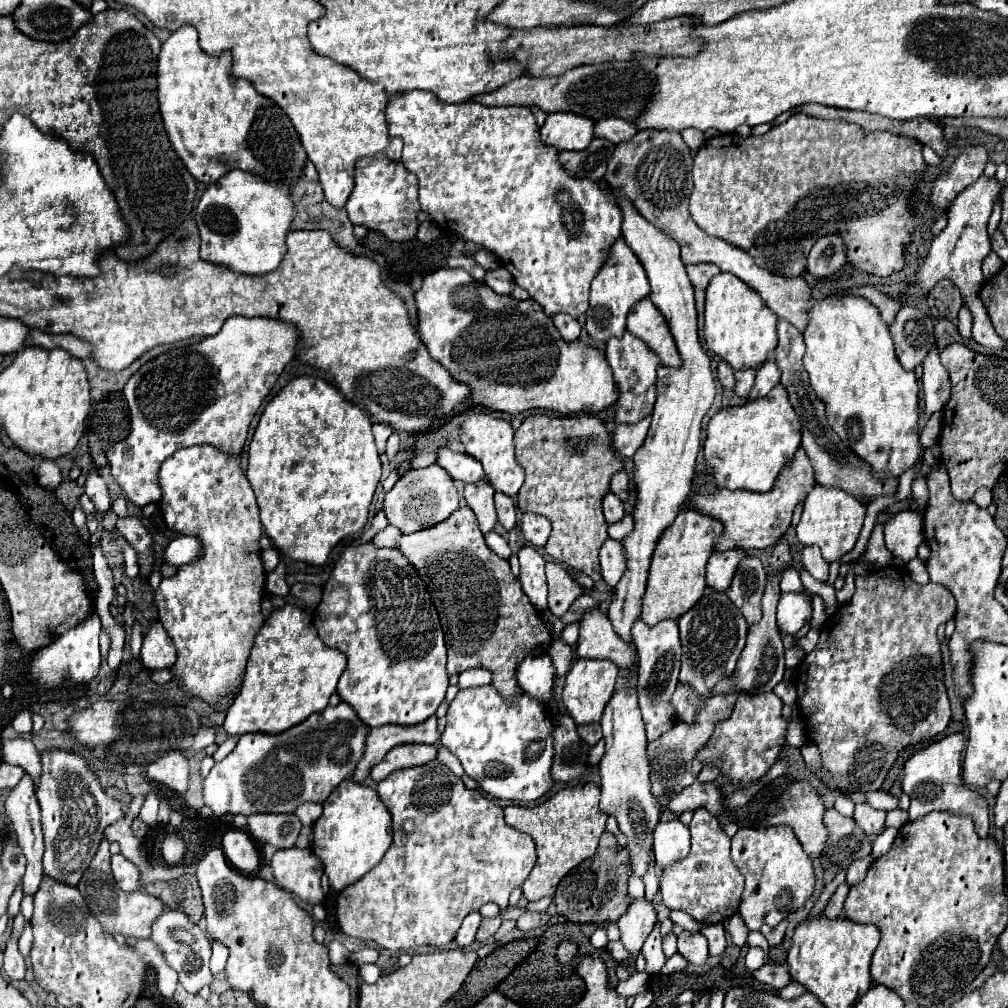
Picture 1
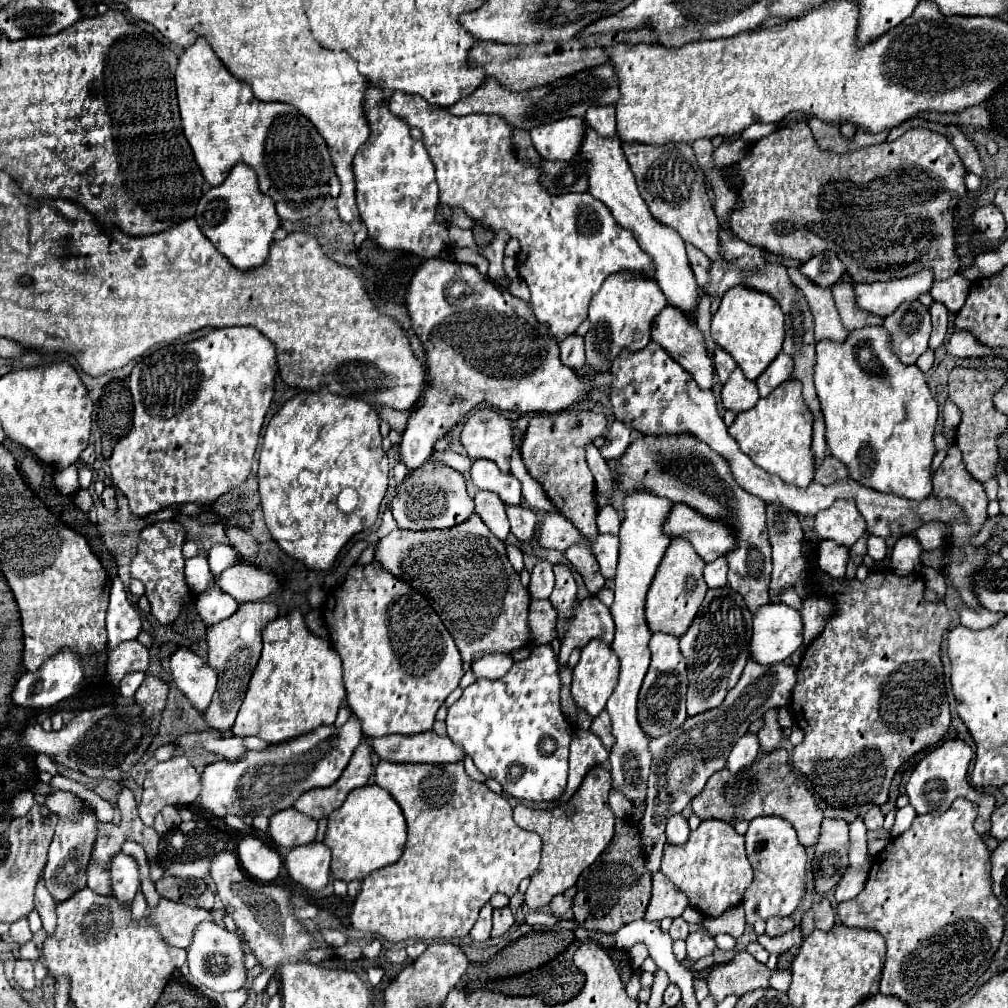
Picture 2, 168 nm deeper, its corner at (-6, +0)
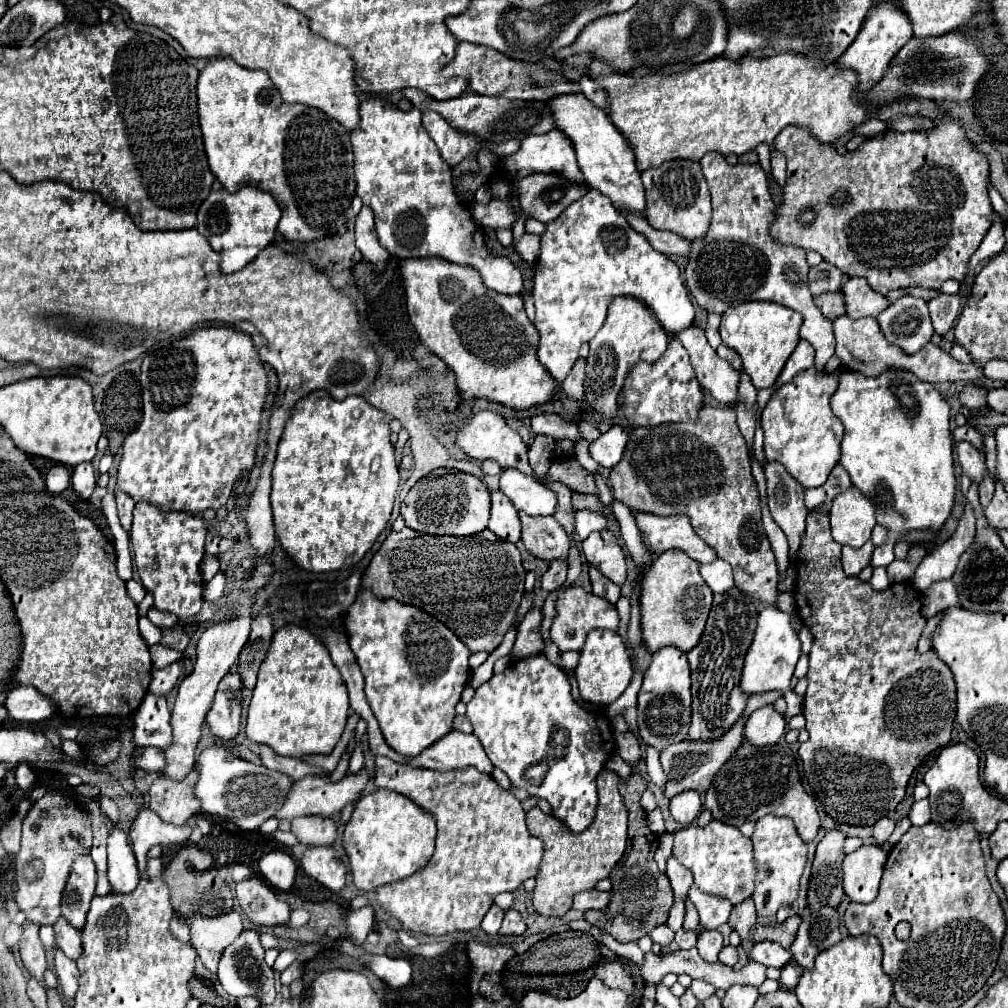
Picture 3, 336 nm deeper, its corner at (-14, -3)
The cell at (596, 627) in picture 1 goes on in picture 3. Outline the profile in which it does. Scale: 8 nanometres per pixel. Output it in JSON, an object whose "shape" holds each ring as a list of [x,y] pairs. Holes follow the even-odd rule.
{"shape":[[[580,586],[568,588],[564,594],[558,596],[556,604],[558,604],[558,612],[556,612],[556,618],[550,628],[550,638],[562,652],[566,652],[566,650],[580,652],[584,648],[584,640],[586,640],[586,634],[590,634],[590,630],[602,628],[602,630],[618,632],[620,616],[616,612],[616,606],[612,606],[606,598],[600,598],[600,596],[594,596],[586,590],[582,590]]]}

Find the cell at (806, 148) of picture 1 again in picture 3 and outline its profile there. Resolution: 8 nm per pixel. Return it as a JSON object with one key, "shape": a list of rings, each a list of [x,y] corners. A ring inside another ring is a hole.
{"shape":[[[944,120],[940,122],[932,132],[894,132],[886,130],[874,138],[868,138],[864,146],[860,146],[854,152],[848,152],[844,156],[838,156],[834,148],[828,144],[820,142],[806,130],[804,126],[786,126],[776,138],[774,138],[774,148],[786,156],[786,184],[782,188],[782,204],[776,206],[774,222],[770,224],[770,236],[778,244],[794,244],[798,248],[804,248],[806,252],[818,252],[826,262],[834,264],[840,268],[846,276],[864,276],[868,284],[878,290],[880,294],[888,294],[896,288],[906,288],[906,286],[922,286],[922,288],[940,288],[946,280],[962,280],[966,272],[966,264],[970,256],[976,252],[980,246],[982,238],[990,230],[992,224],[992,204],[988,198],[988,162],[986,156],[976,152],[972,148],[972,142],[966,138],[964,128],[956,120]]]}

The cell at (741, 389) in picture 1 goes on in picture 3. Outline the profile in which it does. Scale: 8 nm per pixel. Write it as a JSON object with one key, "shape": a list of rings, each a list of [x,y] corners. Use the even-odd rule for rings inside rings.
{"shape":[[[742,370],[740,372],[740,384],[738,384],[738,398],[734,402],[734,410],[738,416],[738,428],[742,436],[746,438],[746,444],[752,446],[754,430],[756,430],[756,412],[758,412],[758,402],[756,402],[758,390],[750,382],[750,376]]]}

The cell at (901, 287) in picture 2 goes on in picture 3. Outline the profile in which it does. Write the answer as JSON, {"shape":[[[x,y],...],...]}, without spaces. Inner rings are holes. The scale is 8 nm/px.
{"shape":[[[850,278],[842,292],[846,294],[846,314],[854,320],[878,318],[890,306],[890,300],[872,290],[864,278]]]}

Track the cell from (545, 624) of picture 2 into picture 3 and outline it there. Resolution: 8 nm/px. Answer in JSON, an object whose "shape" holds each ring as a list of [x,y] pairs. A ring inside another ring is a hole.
{"shape":[[[532,606],[516,632],[516,644],[512,648],[512,658],[526,658],[530,654],[544,650],[544,638],[540,634],[542,610]]]}

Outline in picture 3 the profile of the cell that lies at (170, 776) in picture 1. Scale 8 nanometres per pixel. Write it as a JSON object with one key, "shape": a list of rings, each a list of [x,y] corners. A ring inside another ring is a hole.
{"shape":[[[196,768],[182,780],[158,776],[150,786],[150,810],[162,820],[182,826],[190,816],[200,814],[200,802],[194,794],[196,782]]]}

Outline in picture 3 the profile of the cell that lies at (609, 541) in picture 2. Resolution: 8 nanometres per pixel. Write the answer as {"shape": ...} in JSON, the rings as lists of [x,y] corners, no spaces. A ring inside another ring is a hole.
{"shape":[[[610,530],[592,532],[582,544],[582,554],[590,564],[594,564],[606,578],[614,584],[622,584],[626,580],[626,562],[624,550],[618,544],[616,536]]]}

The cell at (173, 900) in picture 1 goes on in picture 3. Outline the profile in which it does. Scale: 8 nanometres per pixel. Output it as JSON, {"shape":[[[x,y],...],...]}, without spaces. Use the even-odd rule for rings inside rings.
{"shape":[[[174,860],[166,870],[164,870],[164,878],[170,886],[170,900],[172,900],[172,908],[186,916],[186,914],[222,914],[222,912],[230,912],[234,906],[234,894],[230,890],[230,886],[218,876],[218,872],[206,870],[206,872],[198,872],[194,868],[190,868],[188,864]]]}

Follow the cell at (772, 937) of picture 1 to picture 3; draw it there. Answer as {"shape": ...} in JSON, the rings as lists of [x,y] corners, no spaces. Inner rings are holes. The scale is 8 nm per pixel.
{"shape":[[[794,914],[786,922],[776,924],[776,926],[756,926],[756,930],[752,934],[752,940],[754,942],[764,942],[764,940],[778,942],[780,946],[784,946],[788,950],[790,944],[794,942],[794,938],[796,938],[800,922],[802,922],[802,918],[798,914]]]}

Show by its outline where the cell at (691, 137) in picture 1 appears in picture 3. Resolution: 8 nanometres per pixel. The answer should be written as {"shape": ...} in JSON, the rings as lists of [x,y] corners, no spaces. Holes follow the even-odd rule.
{"shape":[[[708,152],[700,160],[712,196],[712,224],[706,238],[694,242],[694,254],[686,264],[686,284],[700,308],[724,314],[728,306],[748,300],[774,300],[786,308],[798,310],[804,318],[800,340],[814,346],[816,370],[822,370],[834,354],[834,334],[830,320],[814,306],[806,286],[806,252],[796,246],[782,246],[768,234],[774,202],[768,192],[768,180],[760,164],[728,164],[720,152]]]}

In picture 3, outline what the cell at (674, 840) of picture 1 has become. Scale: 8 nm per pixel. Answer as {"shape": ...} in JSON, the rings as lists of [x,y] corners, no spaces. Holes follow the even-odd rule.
{"shape":[[[682,792],[670,800],[670,814],[674,816],[678,826],[688,826],[702,812],[702,800],[698,792]]]}

